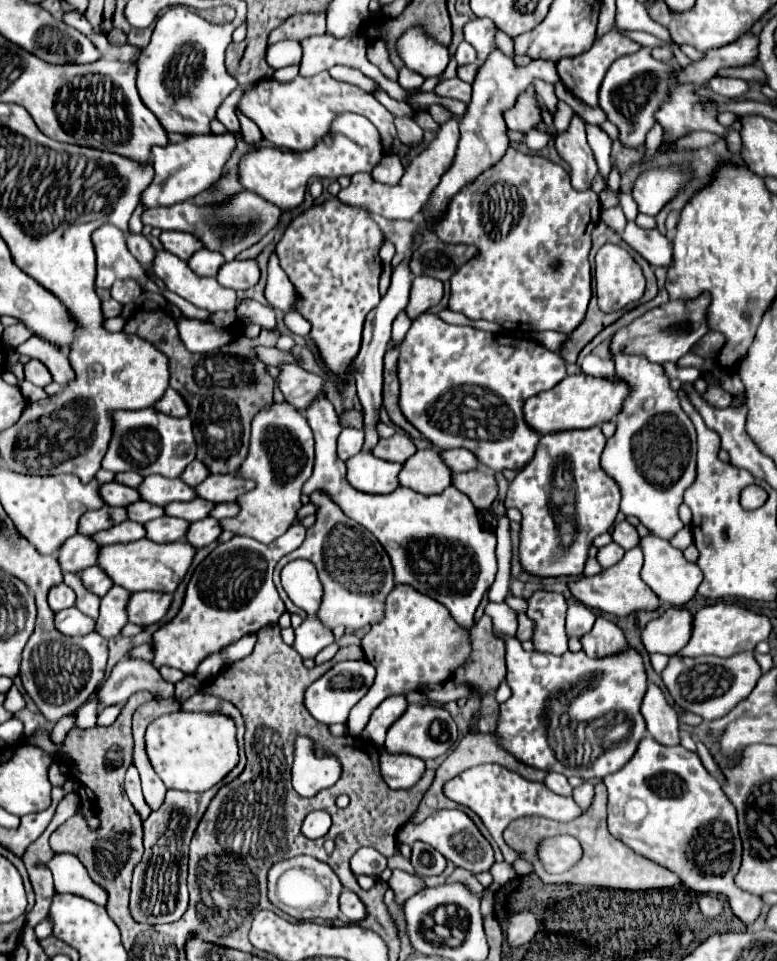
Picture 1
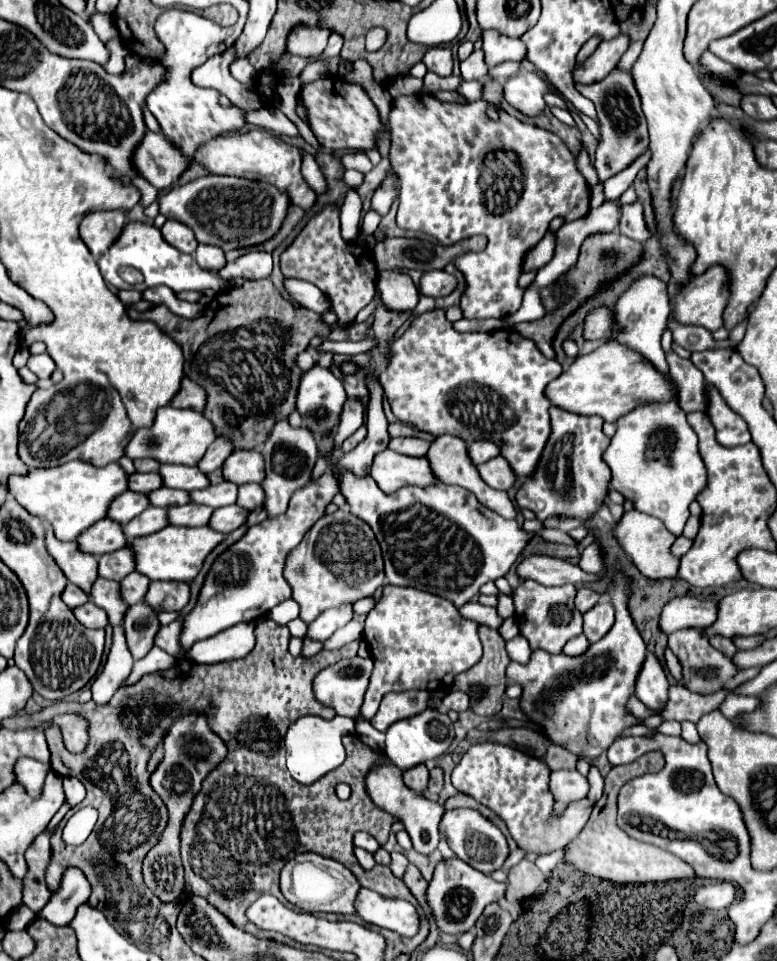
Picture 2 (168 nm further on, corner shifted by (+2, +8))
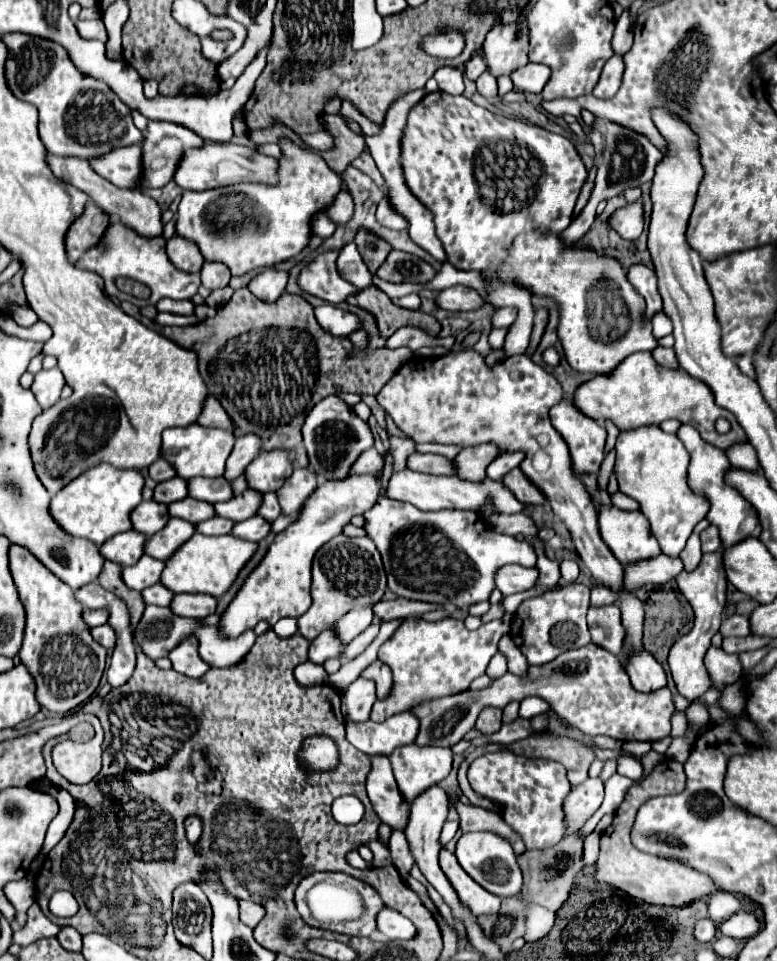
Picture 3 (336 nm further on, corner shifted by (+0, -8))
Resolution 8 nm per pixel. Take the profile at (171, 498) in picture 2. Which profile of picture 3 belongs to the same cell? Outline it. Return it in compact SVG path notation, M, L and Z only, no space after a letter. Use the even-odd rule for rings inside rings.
M190 496L184 498L184 500L178 500L174 504L170 504L168 508L170 508L170 516L178 516L178 518L190 520L194 524L204 522L204 520L216 516L212 504L202 502L202 500L196 500L196 498L190 498Z

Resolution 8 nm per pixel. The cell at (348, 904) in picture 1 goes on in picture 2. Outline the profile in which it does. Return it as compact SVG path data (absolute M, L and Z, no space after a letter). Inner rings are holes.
M360 888L354 908L364 922L394 930L402 936L414 936L418 930L416 908L406 900L390 900L368 888Z

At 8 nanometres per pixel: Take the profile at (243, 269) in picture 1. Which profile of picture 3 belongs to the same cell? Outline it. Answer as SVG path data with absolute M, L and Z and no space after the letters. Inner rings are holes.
M268 268L264 272L260 272L252 282L250 282L250 292L254 292L260 300L266 302L274 302L278 300L288 284L288 272L280 272L274 268Z

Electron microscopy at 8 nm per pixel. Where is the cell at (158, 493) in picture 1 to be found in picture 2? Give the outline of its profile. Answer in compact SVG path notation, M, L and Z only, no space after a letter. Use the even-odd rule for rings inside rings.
M162 464L158 470L162 484L166 488L176 488L176 490L200 490L208 486L208 478L192 466L174 466L174 464Z

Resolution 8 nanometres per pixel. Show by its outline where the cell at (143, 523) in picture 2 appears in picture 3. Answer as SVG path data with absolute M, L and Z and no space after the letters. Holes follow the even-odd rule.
M170 518L162 532L154 534L146 542L146 554L154 556L156 560L168 560L190 536L196 532L196 524L190 524L182 518Z

